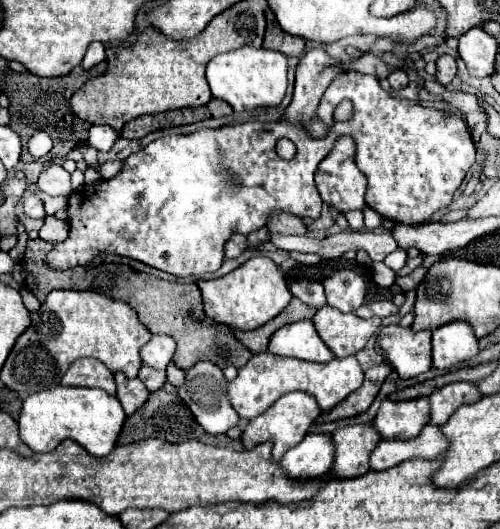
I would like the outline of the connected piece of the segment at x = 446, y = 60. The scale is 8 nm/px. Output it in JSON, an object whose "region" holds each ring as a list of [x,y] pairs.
{"region":[[[442,55],[442,57],[438,57],[436,67],[438,67],[436,79],[438,79],[440,85],[446,87],[454,79],[454,75],[456,75],[456,59],[450,57],[450,55]]]}

